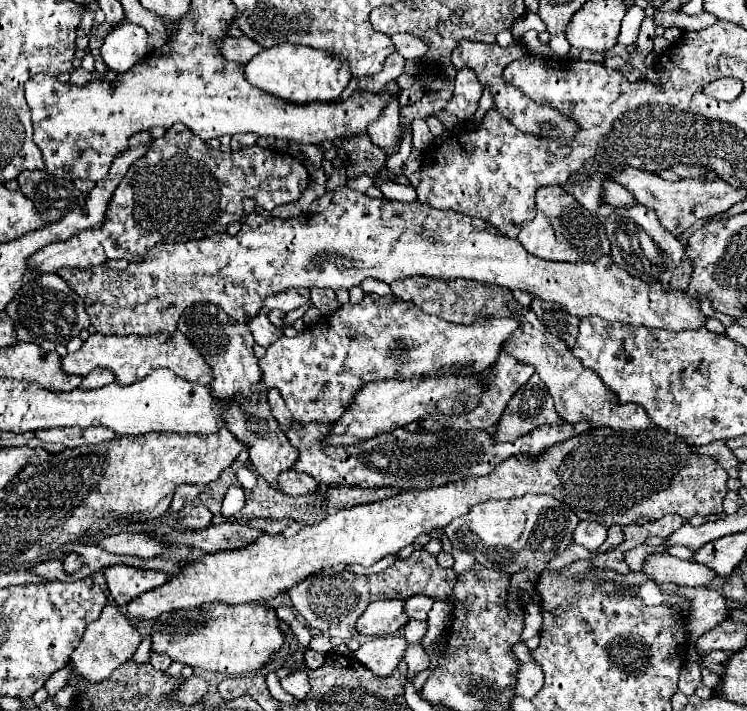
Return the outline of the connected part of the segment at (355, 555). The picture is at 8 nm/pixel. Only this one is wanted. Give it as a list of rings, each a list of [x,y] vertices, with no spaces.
[[[589,429],[587,433],[545,449],[537,457],[513,455],[497,465],[491,475],[467,477],[443,487],[411,489],[383,501],[341,509],[317,525],[303,527],[293,537],[261,535],[259,541],[247,549],[205,555],[187,565],[185,573],[171,577],[163,589],[143,593],[143,597],[131,601],[131,605],[127,605],[127,615],[137,621],[151,621],[161,613],[191,609],[211,601],[271,601],[281,595],[283,589],[289,589],[303,581],[303,577],[325,567],[337,563],[359,563],[369,567],[385,555],[393,555],[411,545],[417,535],[443,529],[453,519],[465,515],[475,503],[487,499],[547,493],[569,505],[579,519],[597,521],[605,527],[625,527],[637,523],[639,517],[657,521],[669,513],[677,513],[683,519],[723,513],[723,499],[729,491],[727,479],[729,475],[713,457],[697,455],[679,435],[665,429]]]

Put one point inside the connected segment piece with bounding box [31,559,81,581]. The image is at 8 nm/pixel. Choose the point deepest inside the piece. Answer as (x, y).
(54, 569)

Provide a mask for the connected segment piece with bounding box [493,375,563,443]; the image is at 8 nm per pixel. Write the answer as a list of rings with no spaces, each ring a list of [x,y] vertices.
[[[533,375],[525,385],[523,393],[515,393],[503,411],[497,431],[495,431],[495,441],[515,441],[521,435],[527,435],[529,431],[545,425],[561,425],[563,419],[557,415],[553,407],[553,397],[547,393],[543,381]]]

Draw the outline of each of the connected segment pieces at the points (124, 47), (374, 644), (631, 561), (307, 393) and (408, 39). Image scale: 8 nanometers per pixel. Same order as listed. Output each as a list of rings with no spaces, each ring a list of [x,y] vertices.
[[[121,23],[105,37],[101,57],[111,71],[125,73],[147,55],[147,41],[149,35],[141,25]]]
[[[387,635],[387,637],[371,637],[363,643],[353,657],[371,669],[379,677],[387,677],[397,669],[397,663],[404,657],[407,641],[401,635]]]
[[[638,545],[624,553],[625,563],[631,571],[641,571],[644,559],[648,554],[653,553],[653,551],[657,551],[657,553],[667,553],[668,549],[664,546]]]
[[[393,293],[389,295],[365,295],[361,303],[357,305],[343,305],[339,307],[335,313],[327,315],[327,317],[321,317],[315,325],[307,327],[305,331],[297,333],[297,337],[281,337],[279,341],[275,341],[271,347],[267,347],[267,355],[263,359],[259,359],[259,365],[261,365],[261,381],[255,383],[255,391],[269,391],[269,389],[277,389],[281,393],[281,397],[285,399],[291,415],[293,415],[293,423],[301,423],[301,425],[307,425],[311,421],[319,421],[319,423],[335,423],[343,411],[353,403],[355,395],[357,395],[357,387],[369,383],[369,381],[379,381],[379,379],[389,379],[389,377],[411,377],[411,375],[427,375],[427,373],[437,373],[441,367],[445,365],[469,365],[469,369],[475,369],[475,371],[485,371],[489,369],[495,361],[497,361],[497,355],[501,353],[501,343],[515,331],[517,327],[517,319],[515,317],[505,317],[505,319],[479,319],[475,321],[475,325],[451,325],[449,321],[443,321],[439,317],[433,317],[433,315],[425,315],[423,311],[419,311],[419,307],[407,303],[407,301],[401,301],[399,297],[395,297]]]
[[[393,35],[393,45],[397,53],[405,59],[419,59],[427,51],[427,45],[423,45],[423,39],[411,37],[411,35]]]

